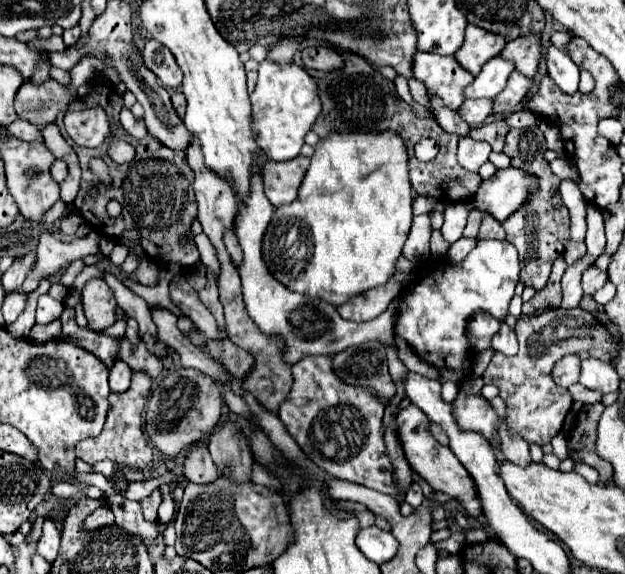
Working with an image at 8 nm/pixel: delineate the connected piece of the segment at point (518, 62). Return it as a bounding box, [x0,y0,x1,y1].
[499,36,541,78]

